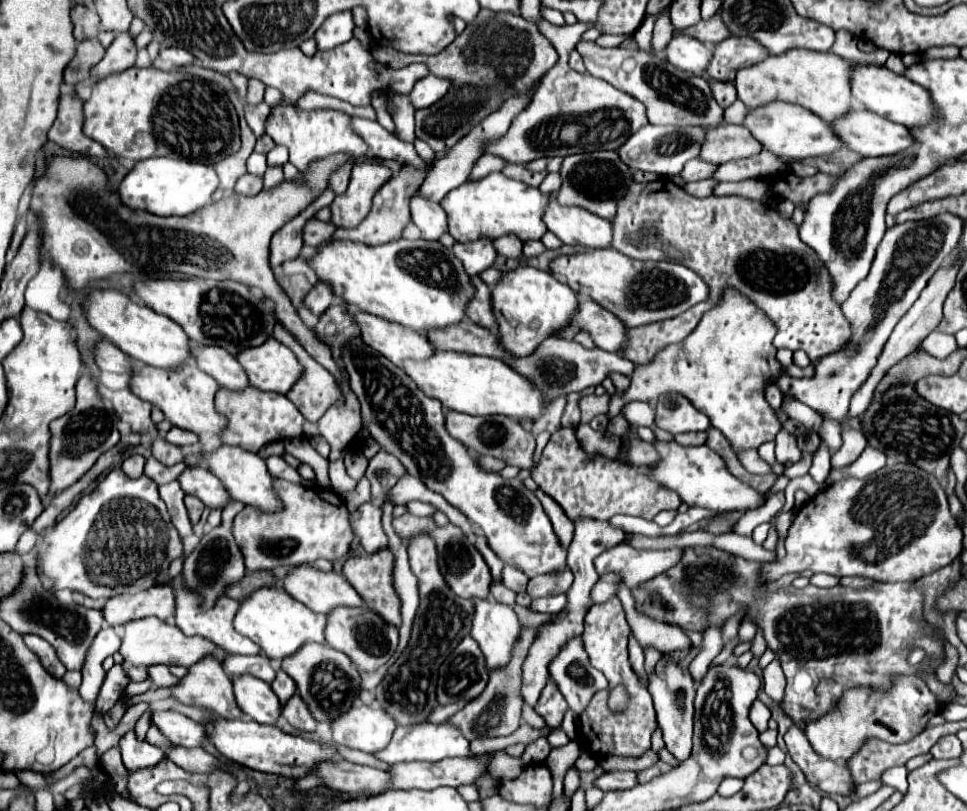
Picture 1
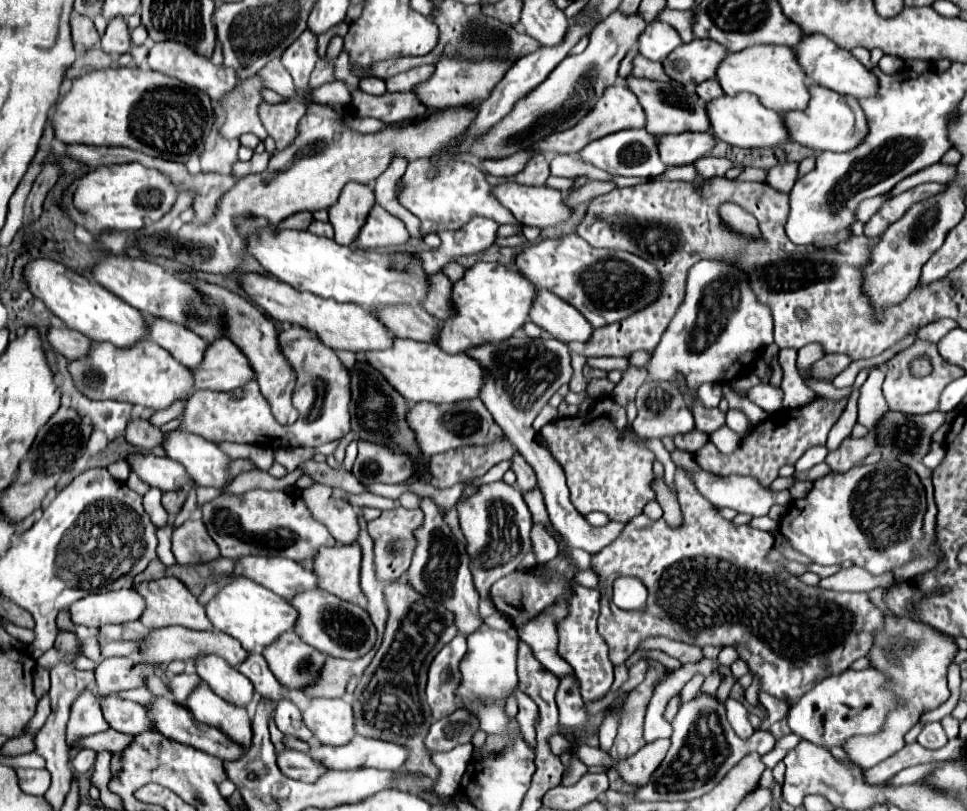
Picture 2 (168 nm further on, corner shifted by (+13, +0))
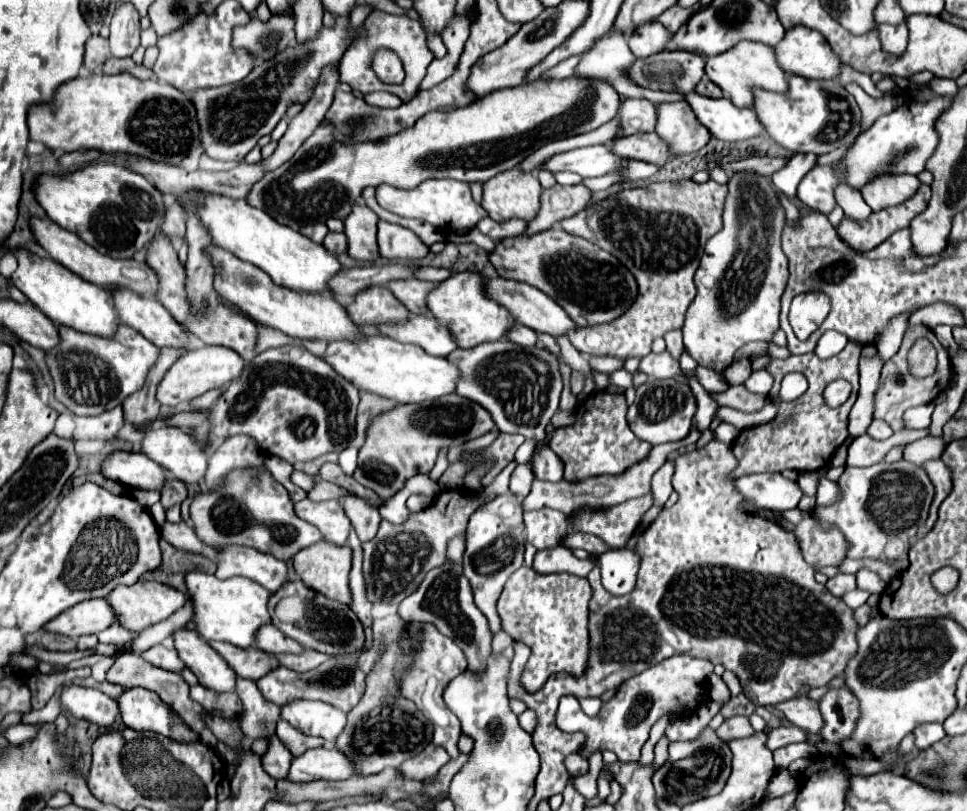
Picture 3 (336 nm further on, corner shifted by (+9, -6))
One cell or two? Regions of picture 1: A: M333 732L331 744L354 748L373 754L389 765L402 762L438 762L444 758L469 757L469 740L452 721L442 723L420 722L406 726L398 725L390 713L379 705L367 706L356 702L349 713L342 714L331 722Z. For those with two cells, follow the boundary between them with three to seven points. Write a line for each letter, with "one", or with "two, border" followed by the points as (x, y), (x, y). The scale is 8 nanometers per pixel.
A: two, border (399, 725), (393, 731), (389, 742), (375, 755)

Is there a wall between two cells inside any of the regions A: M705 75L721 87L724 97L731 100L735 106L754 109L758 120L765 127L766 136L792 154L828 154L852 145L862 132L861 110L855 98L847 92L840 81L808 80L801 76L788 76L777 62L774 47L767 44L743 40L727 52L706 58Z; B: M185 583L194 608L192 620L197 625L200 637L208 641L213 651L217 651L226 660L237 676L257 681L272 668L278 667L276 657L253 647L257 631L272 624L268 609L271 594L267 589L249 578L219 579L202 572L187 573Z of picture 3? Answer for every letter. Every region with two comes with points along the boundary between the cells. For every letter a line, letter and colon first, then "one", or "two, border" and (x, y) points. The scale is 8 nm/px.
A: two, border (789, 76), (787, 78), (787, 88), (784, 92), (756, 88), (753, 91), (754, 108)
B: two, border (208, 641), (214, 639), (228, 641), (243, 648), (252, 647)

